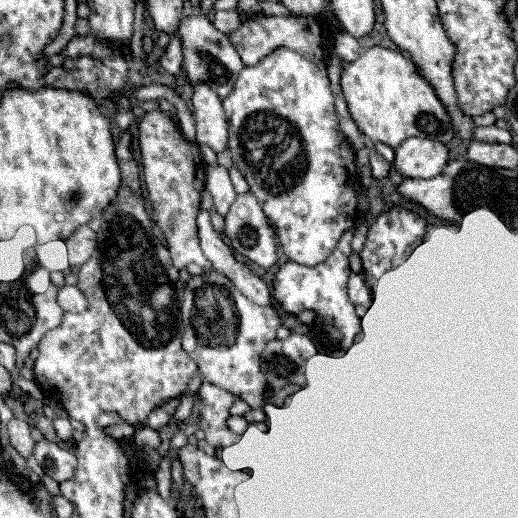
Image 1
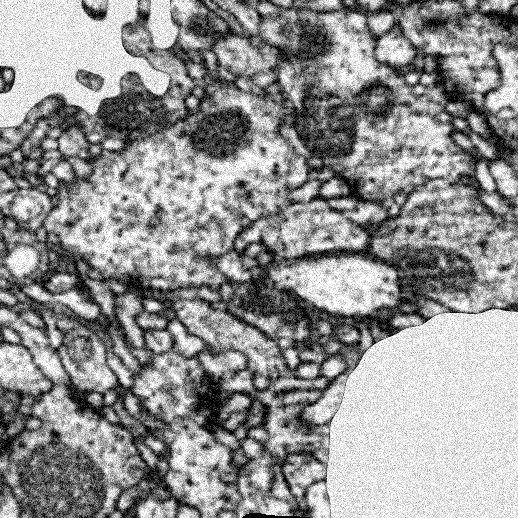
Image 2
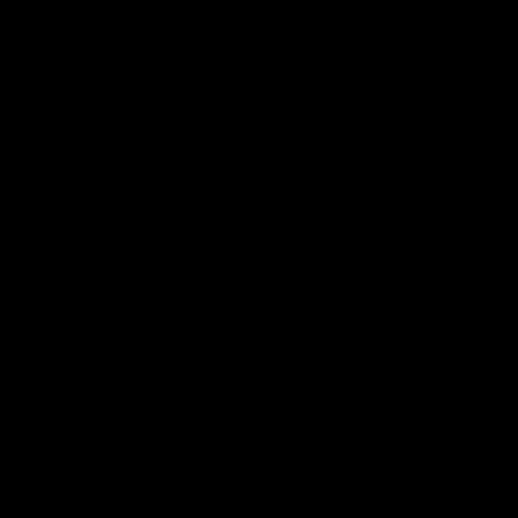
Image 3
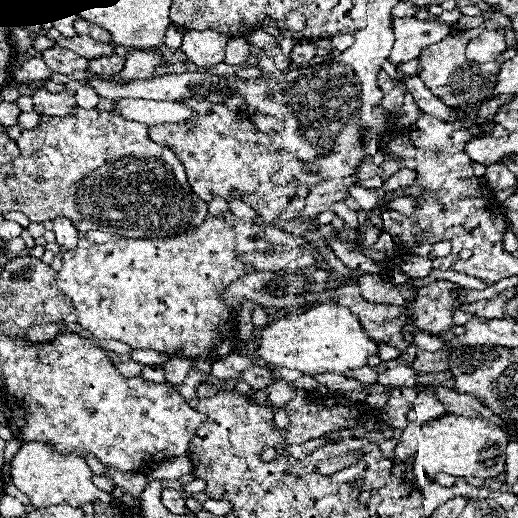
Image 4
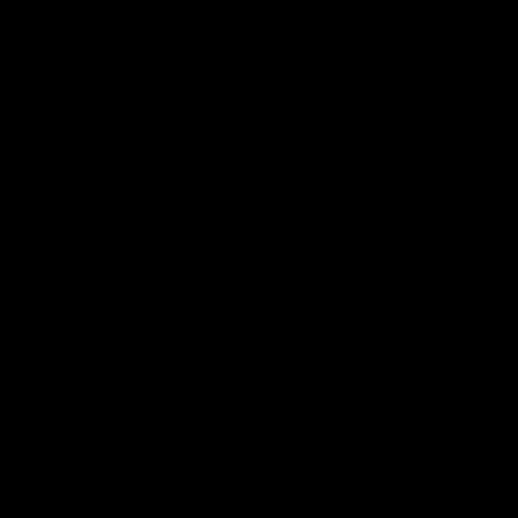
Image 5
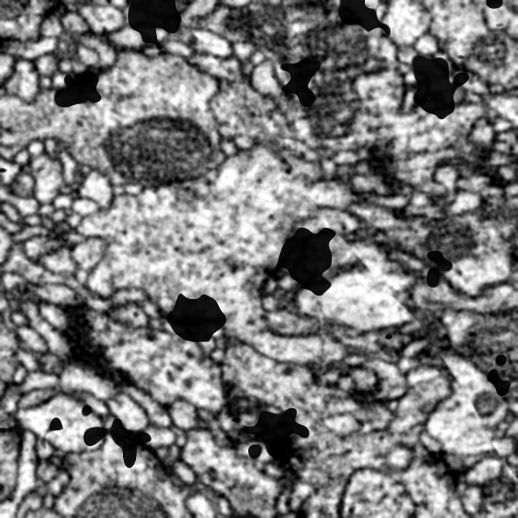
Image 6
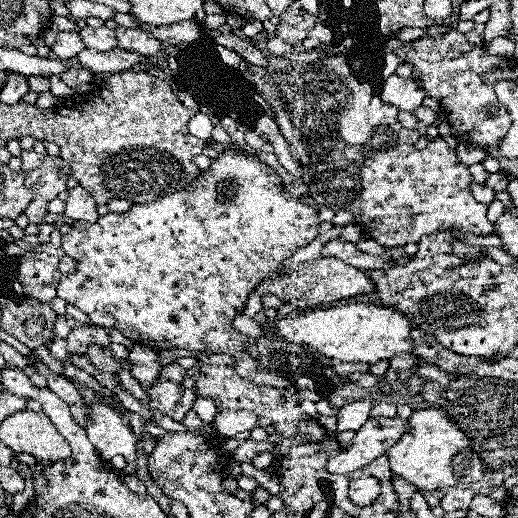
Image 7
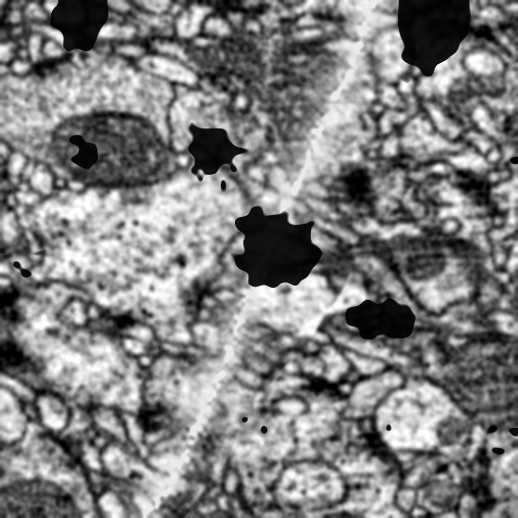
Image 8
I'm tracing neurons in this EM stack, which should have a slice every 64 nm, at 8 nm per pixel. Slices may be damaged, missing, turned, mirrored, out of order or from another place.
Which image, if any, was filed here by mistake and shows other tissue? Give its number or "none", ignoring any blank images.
1

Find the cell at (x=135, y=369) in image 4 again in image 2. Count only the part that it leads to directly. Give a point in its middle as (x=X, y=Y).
(x=61, y=282)

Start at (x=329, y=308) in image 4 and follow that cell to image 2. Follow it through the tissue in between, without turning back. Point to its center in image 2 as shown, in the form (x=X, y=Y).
(x=342, y=285)

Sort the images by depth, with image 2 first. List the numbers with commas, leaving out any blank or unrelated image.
2, 7, 6, 8, 4

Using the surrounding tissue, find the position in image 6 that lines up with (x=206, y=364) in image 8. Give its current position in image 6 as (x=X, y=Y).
(x=273, y=352)

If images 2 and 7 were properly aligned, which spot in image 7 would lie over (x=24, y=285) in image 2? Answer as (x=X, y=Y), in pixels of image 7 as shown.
(x=39, y=350)

